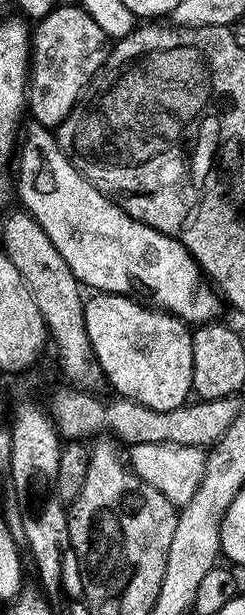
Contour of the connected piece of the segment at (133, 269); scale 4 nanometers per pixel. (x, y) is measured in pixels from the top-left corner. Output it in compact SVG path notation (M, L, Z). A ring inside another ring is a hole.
M27 124L26 133L24 128L20 136L20 147L16 152L21 207L42 227L44 234L48 234L52 246L60 250L60 258L68 262L68 270L72 270L79 285L87 289L94 288L90 290L98 294L137 298L155 309L177 316L190 326L211 323L217 317L214 315L224 308L224 304L210 281L202 275L202 269L197 262L190 257L190 251L171 236L165 236L163 232L158 232L144 222L133 220L119 204L115 204L111 197L101 192L59 148L55 133L51 129L45 128L43 124Z

